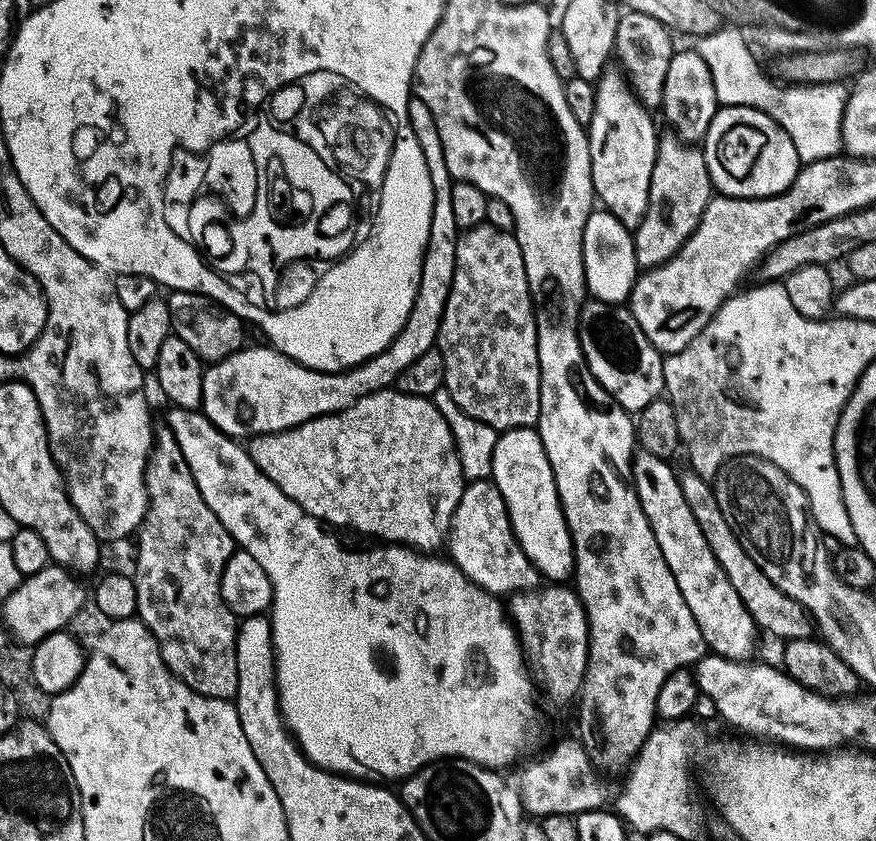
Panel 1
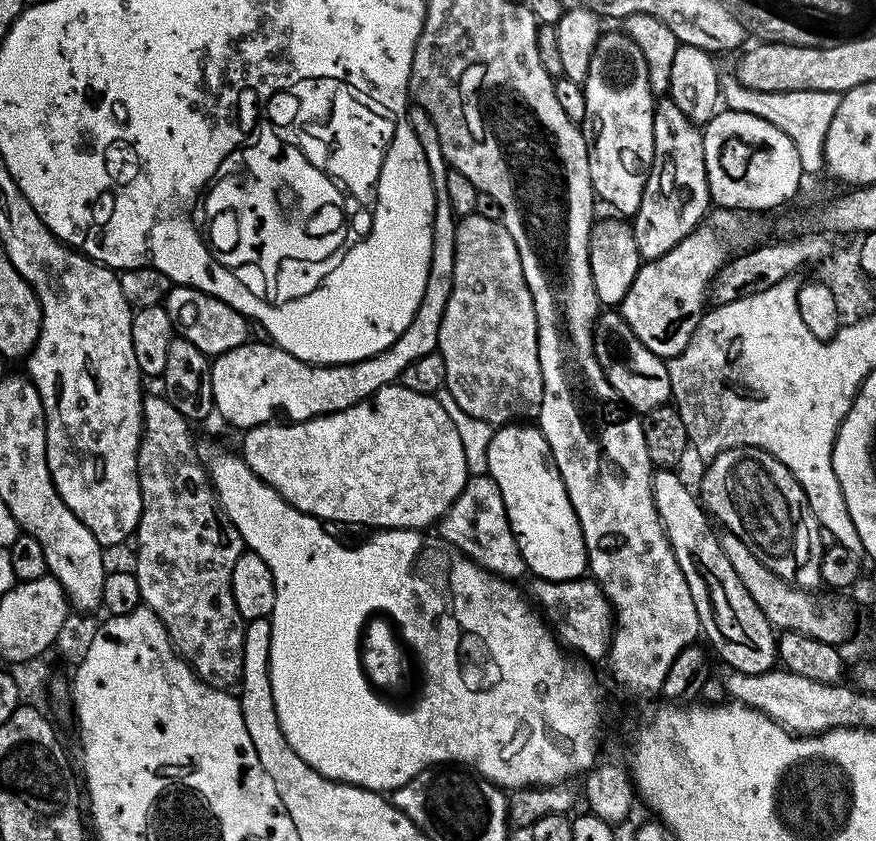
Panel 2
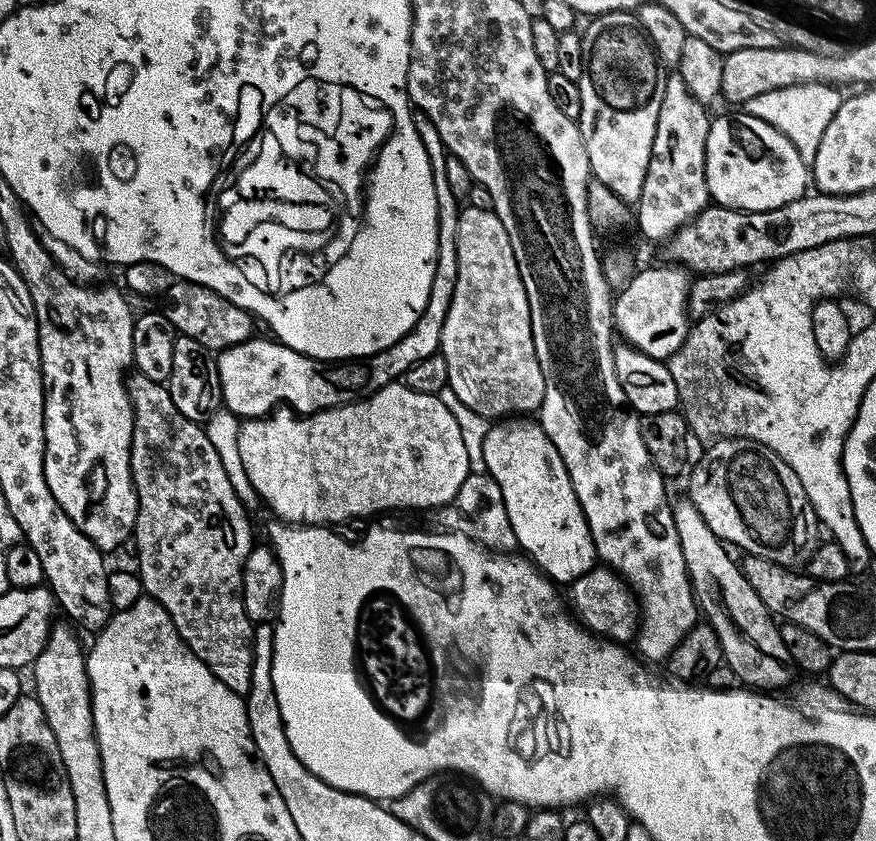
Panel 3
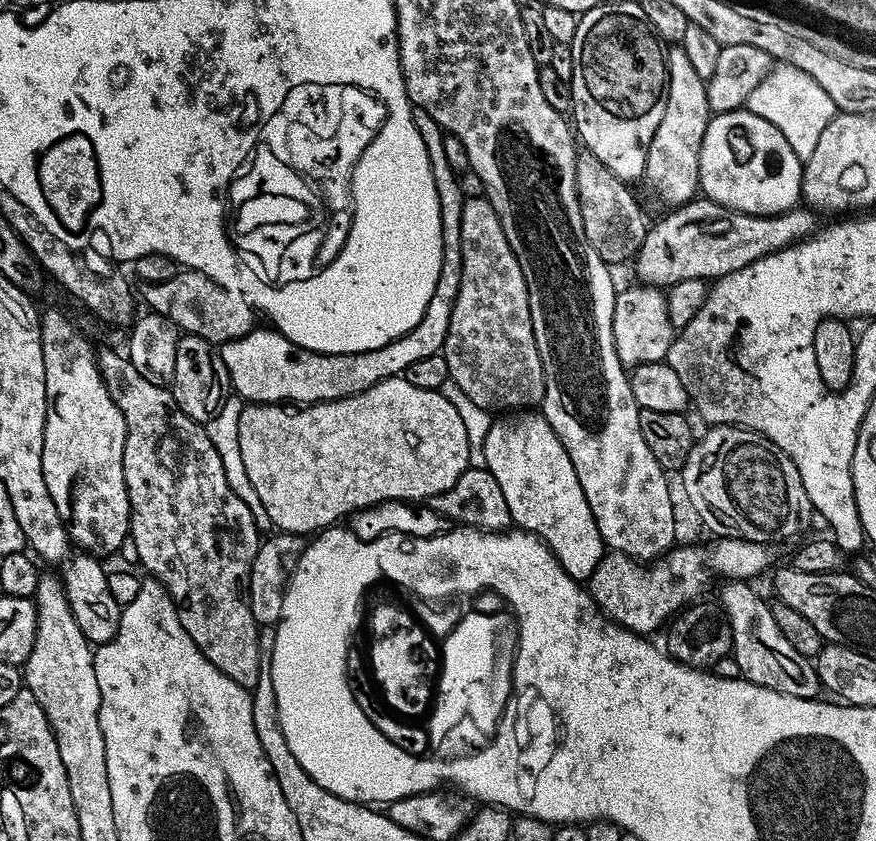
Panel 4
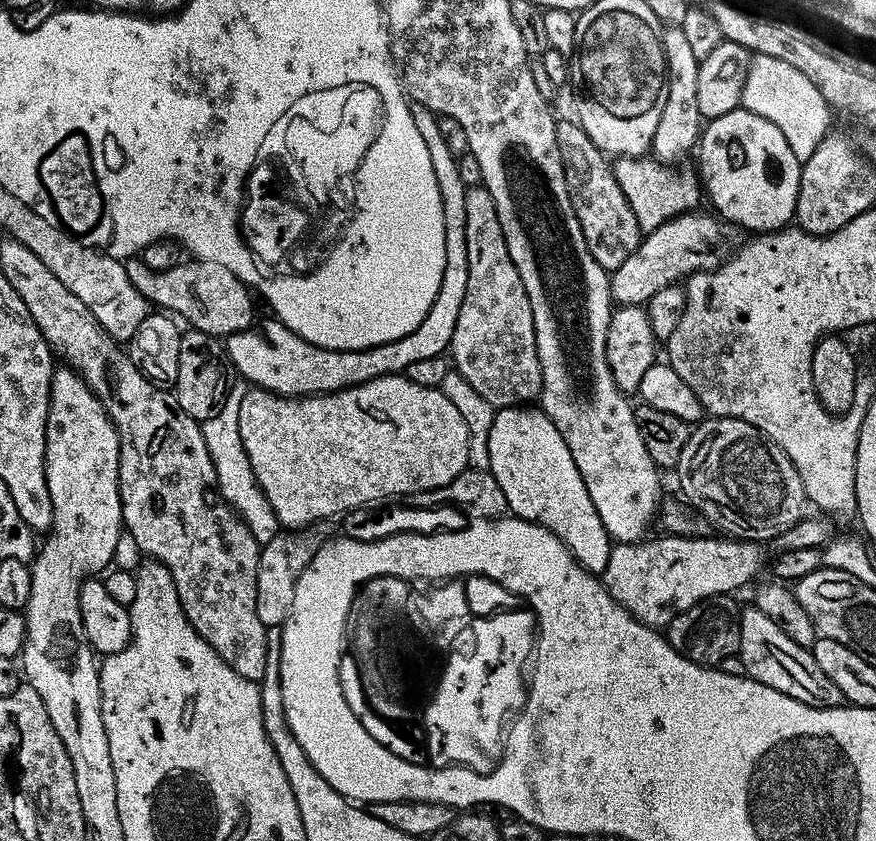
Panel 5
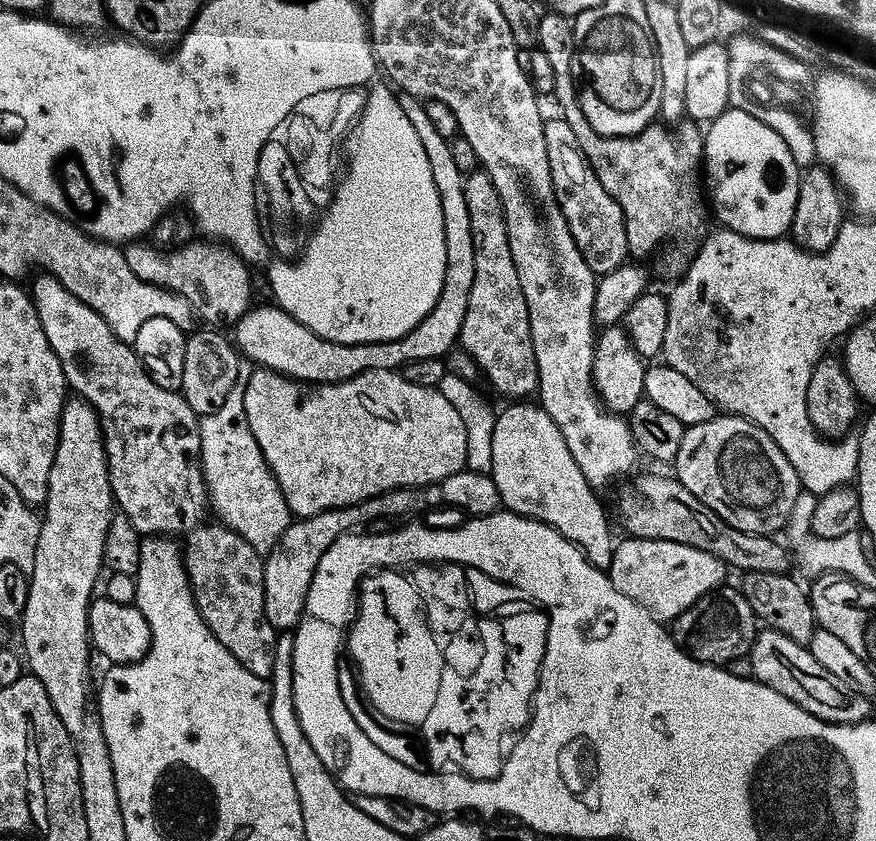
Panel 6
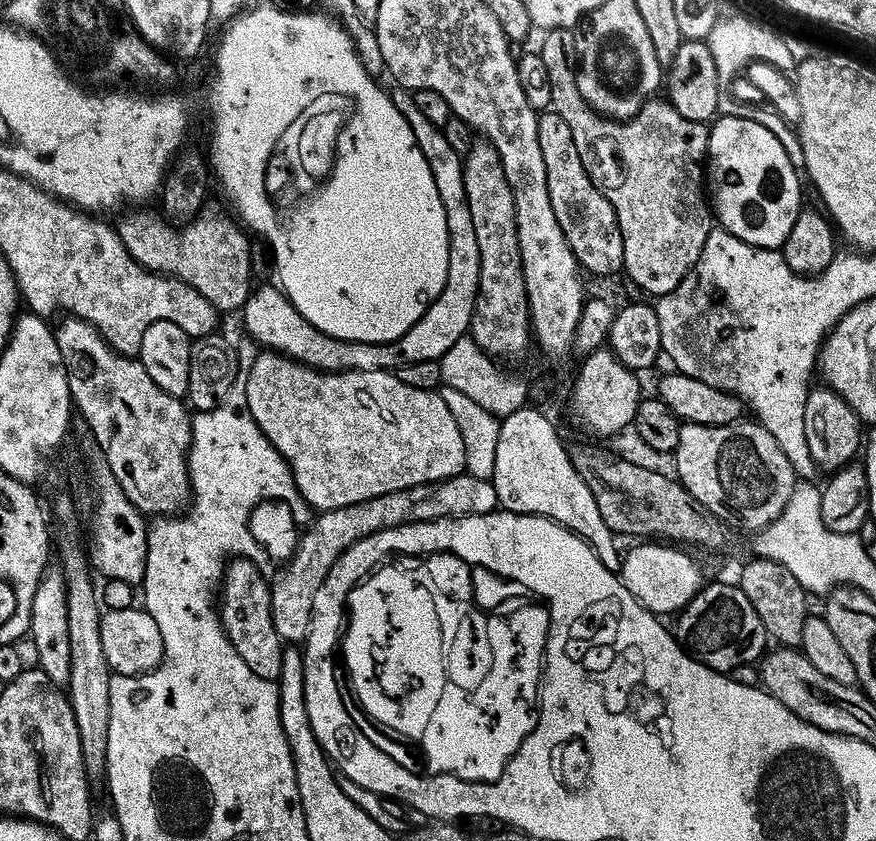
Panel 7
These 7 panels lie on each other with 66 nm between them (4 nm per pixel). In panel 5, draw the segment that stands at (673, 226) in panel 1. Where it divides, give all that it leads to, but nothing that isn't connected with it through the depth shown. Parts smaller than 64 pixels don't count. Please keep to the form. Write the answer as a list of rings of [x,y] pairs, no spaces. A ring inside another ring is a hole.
[[[668,26],[660,36],[660,45],[664,48],[664,66],[666,69],[666,91],[662,118],[658,118],[658,130],[654,130],[651,155],[664,164],[679,165],[679,160],[688,156],[688,151],[697,147],[702,135],[702,117],[698,110],[698,66],[700,60],[694,56],[680,26]]]

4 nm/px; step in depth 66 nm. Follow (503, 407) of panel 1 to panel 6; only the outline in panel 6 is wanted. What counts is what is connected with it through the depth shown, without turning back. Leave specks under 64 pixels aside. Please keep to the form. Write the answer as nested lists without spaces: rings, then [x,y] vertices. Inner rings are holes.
[[[477,170],[469,172],[464,178],[464,193],[466,194],[466,206],[470,209],[470,235],[474,238],[474,286],[470,286],[470,302],[466,302],[466,318],[462,318],[462,330],[460,331],[459,347],[471,360],[476,361],[476,366],[481,377],[488,379],[488,384],[500,396],[512,396],[508,398],[528,398],[537,391],[540,379],[538,378],[538,366],[534,358],[534,342],[530,338],[530,314],[526,310],[526,294],[522,294],[522,282],[518,282],[518,270],[514,266],[514,258],[510,254],[510,238],[506,234],[506,218],[502,210],[502,198],[498,190],[494,190],[494,182],[488,177],[487,172]]]

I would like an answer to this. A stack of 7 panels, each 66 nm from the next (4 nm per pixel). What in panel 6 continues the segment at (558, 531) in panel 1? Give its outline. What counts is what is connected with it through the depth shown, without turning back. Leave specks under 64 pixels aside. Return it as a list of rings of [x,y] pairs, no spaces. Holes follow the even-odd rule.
[[[512,402],[509,408],[500,408],[494,422],[494,442],[492,443],[491,478],[494,486],[498,486],[501,505],[507,511],[517,512],[519,516],[528,516],[531,520],[540,520],[558,530],[565,538],[583,552],[596,568],[607,569],[614,558],[614,539],[612,528],[608,525],[608,516],[600,505],[597,489],[578,470],[578,462],[574,462],[574,454],[566,446],[566,438],[562,438],[562,430],[546,414],[546,410],[536,402]]]

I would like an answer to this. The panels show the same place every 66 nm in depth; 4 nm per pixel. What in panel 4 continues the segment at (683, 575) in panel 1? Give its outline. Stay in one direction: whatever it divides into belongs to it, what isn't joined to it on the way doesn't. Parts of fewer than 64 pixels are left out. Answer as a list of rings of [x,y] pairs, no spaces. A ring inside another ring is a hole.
[[[734,580],[723,586],[725,588],[720,592],[718,604],[732,628],[731,656],[740,665],[743,679],[794,698],[817,699],[822,687],[816,665],[809,657],[798,654],[790,642],[786,642],[786,634],[782,634],[782,630],[778,630],[778,622],[774,622],[772,604],[756,593],[751,583]]]

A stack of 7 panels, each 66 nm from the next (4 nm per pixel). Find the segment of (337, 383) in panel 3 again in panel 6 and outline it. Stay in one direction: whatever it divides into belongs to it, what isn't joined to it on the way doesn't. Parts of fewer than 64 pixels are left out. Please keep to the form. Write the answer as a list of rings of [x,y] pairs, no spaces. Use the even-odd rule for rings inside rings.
[[[405,95],[399,97],[399,102],[402,106],[402,114],[410,118],[410,126],[414,126],[414,130],[418,130],[418,138],[422,138],[422,150],[426,150],[426,159],[430,162],[430,174],[434,174],[434,186],[442,202],[442,230],[446,238],[446,274],[442,282],[442,294],[438,294],[438,302],[434,302],[430,314],[426,314],[426,318],[422,318],[422,322],[418,322],[418,326],[414,326],[414,330],[410,330],[402,338],[369,344],[339,344],[333,340],[327,340],[314,334],[314,330],[302,326],[302,322],[286,314],[286,310],[282,310],[275,303],[260,302],[249,308],[248,313],[234,326],[234,332],[236,332],[234,344],[245,361],[253,360],[253,365],[268,368],[272,372],[280,373],[281,376],[288,376],[292,380],[299,380],[305,384],[337,384],[374,370],[387,372],[400,370],[404,365],[422,358],[435,356],[444,358],[457,347],[462,330],[462,318],[466,318],[466,302],[470,302],[470,286],[474,286],[474,238],[470,235],[470,209],[466,206],[464,193],[465,173],[458,170],[458,165],[454,163],[454,154],[450,154],[450,141],[442,138],[438,130],[434,130],[434,125],[430,123],[423,103],[415,96]]]

